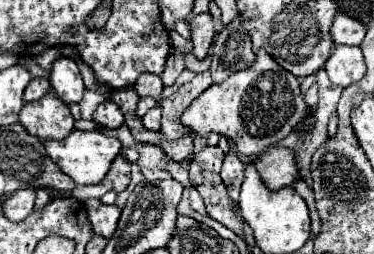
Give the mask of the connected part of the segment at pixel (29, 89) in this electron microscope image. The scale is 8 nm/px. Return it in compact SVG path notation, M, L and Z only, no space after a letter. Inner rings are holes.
M34 78L24 90L24 102L34 102L42 98L46 92L50 92L50 82L46 78Z

